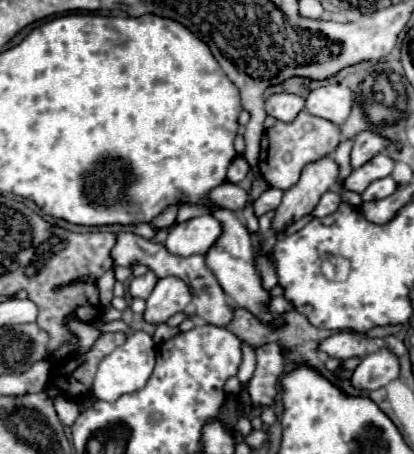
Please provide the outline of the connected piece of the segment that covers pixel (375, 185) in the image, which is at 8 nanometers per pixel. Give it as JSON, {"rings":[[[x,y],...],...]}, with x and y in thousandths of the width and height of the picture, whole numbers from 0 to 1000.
{"rings":[[[935,388],[935,392],[920,392],[920,396],[896,401],[886,410],[886,419],[872,427],[872,436],[877,436],[877,445],[911,441],[911,436],[935,436],[935,432],[944,432],[954,423],[954,414],[959,414],[954,396],[944,388]]]}

